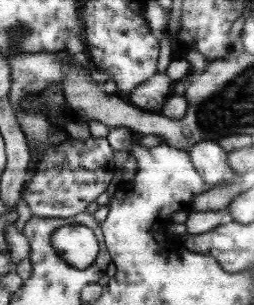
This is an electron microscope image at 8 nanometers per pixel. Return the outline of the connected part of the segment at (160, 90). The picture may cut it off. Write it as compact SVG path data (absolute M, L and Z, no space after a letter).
M159 73L152 76L146 83L135 87L127 96L116 92L116 96L127 100L131 105L149 113L159 114L164 107L166 99L172 95L172 86L175 79L167 77L167 73Z

